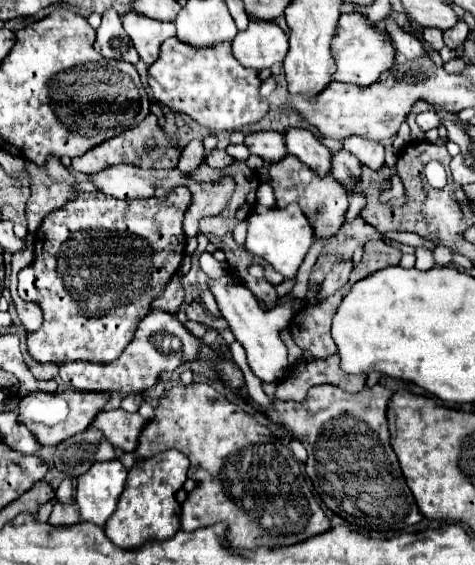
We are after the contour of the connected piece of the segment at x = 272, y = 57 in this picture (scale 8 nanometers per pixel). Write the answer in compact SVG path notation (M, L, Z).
M256 21L246 31L240 31L232 41L232 55L250 69L270 69L274 63L282 63L288 53L286 33L274 25Z

